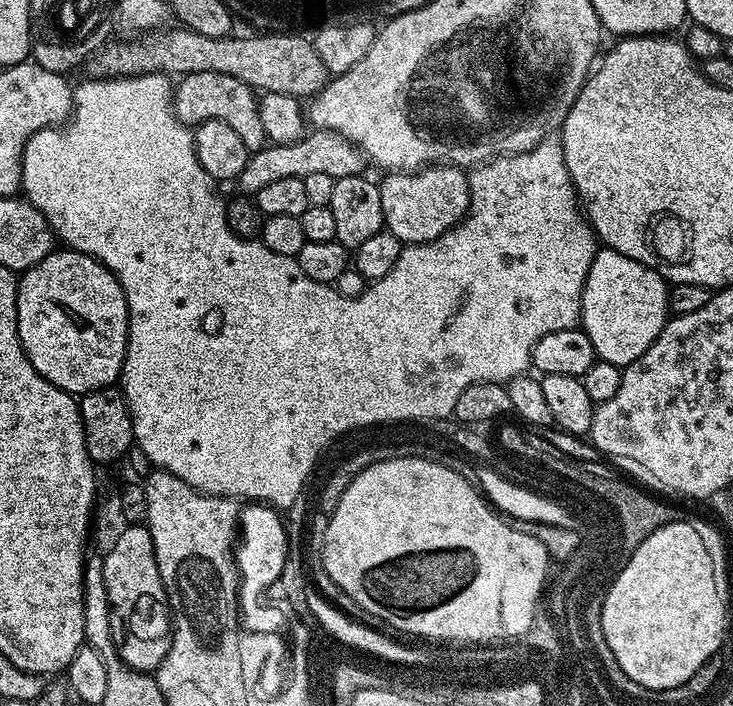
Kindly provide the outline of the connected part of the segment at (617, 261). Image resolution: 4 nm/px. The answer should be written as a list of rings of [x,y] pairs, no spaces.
[[[601,247],[597,251],[594,262],[590,262],[590,274],[586,274],[586,282],[582,290],[580,303],[579,327],[588,335],[599,359],[617,364],[623,370],[634,363],[658,338],[658,334],[670,319],[670,284],[650,266],[638,262],[634,258],[626,258],[626,254],[618,254],[618,250]]]

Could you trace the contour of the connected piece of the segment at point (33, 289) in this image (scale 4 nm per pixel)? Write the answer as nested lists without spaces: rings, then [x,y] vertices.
[[[53,250],[19,277],[16,305],[18,338],[42,378],[73,394],[97,392],[119,381],[126,358],[128,307],[118,278],[102,262],[81,252]]]

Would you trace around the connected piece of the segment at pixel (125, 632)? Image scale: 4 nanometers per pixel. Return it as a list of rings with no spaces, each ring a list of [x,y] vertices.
[[[144,524],[121,527],[108,553],[103,553],[106,594],[110,594],[110,626],[116,653],[135,672],[155,673],[172,645],[168,595],[158,574],[154,542]]]

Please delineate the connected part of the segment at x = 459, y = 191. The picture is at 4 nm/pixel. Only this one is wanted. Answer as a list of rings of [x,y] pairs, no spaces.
[[[434,164],[414,172],[388,172],[385,177],[379,181],[384,228],[392,232],[401,245],[425,244],[446,234],[471,209],[468,172],[455,164]]]

